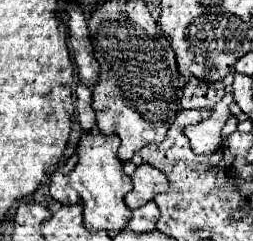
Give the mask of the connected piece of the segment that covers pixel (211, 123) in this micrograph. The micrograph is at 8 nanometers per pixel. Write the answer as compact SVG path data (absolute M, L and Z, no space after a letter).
M227 93L215 107L209 119L199 125L185 127L185 135L191 141L191 149L195 153L211 153L221 143L221 129L229 117L229 105L233 101L233 93Z

